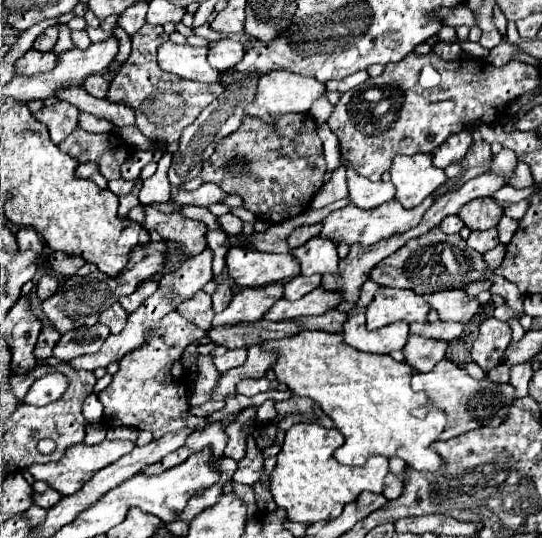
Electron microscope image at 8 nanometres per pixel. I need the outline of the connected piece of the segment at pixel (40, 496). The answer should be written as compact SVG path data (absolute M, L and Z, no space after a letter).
M47 489L45 493L35 493L33 491L33 503L43 507L43 509L51 509L51 505L55 505L55 501L61 501L63 495L55 493L55 489Z

